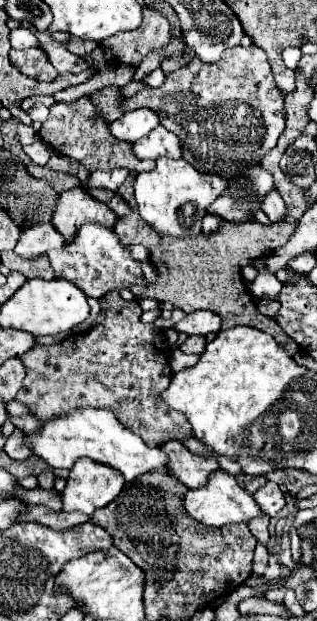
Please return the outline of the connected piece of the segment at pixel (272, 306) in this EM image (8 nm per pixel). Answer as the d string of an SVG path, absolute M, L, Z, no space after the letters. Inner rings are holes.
M261 300L259 301L257 307L263 315L274 318L278 309L280 309L280 304L276 300Z

